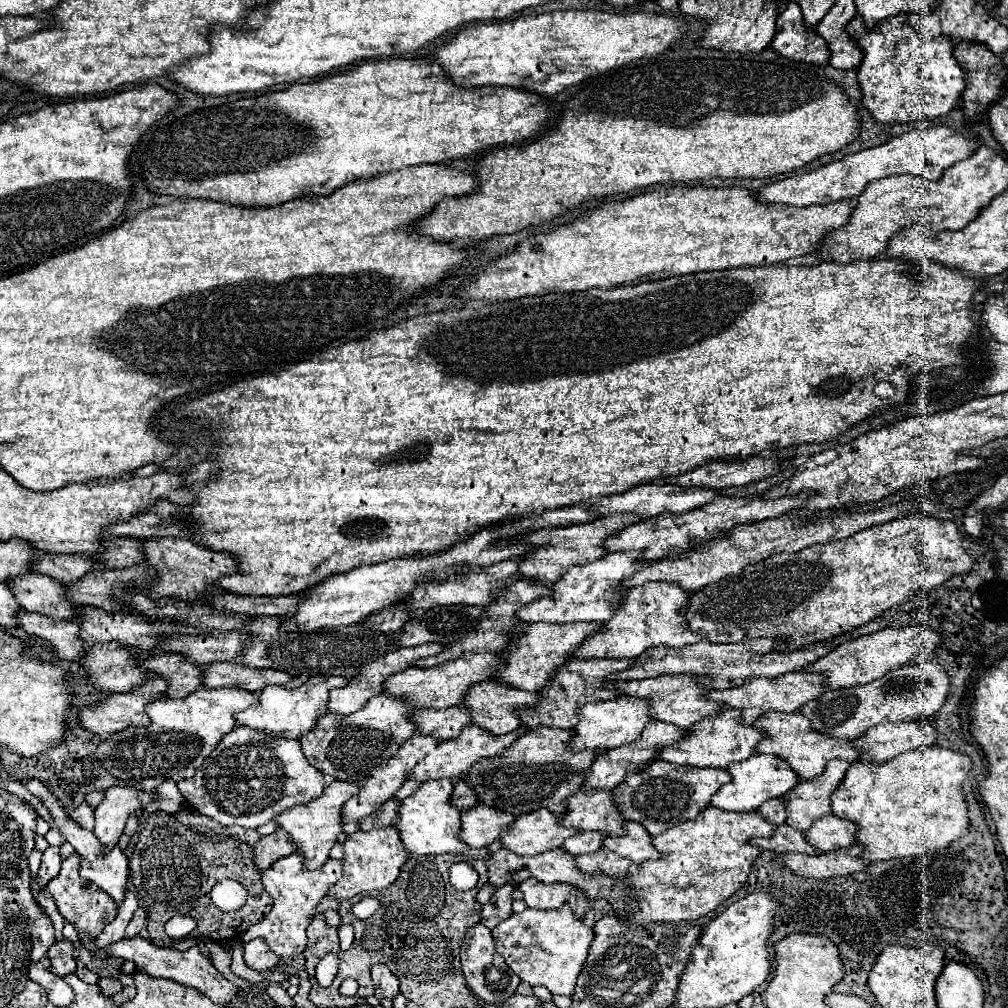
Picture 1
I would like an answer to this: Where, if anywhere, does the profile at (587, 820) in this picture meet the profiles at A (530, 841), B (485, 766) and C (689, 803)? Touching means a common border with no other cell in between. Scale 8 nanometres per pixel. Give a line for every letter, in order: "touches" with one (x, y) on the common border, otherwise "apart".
A: touches (567, 826)
B: touches (566, 799)
C: touches (616, 807)

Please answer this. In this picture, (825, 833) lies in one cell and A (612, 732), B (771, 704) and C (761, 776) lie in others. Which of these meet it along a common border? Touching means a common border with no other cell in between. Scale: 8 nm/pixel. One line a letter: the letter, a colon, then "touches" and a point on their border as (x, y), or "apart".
A: apart
B: apart
C: apart

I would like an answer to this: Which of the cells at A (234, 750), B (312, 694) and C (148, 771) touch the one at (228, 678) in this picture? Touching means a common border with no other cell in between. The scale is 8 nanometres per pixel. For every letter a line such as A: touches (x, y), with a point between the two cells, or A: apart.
A: apart
B: touches (271, 684)
C: touches (231, 687)

